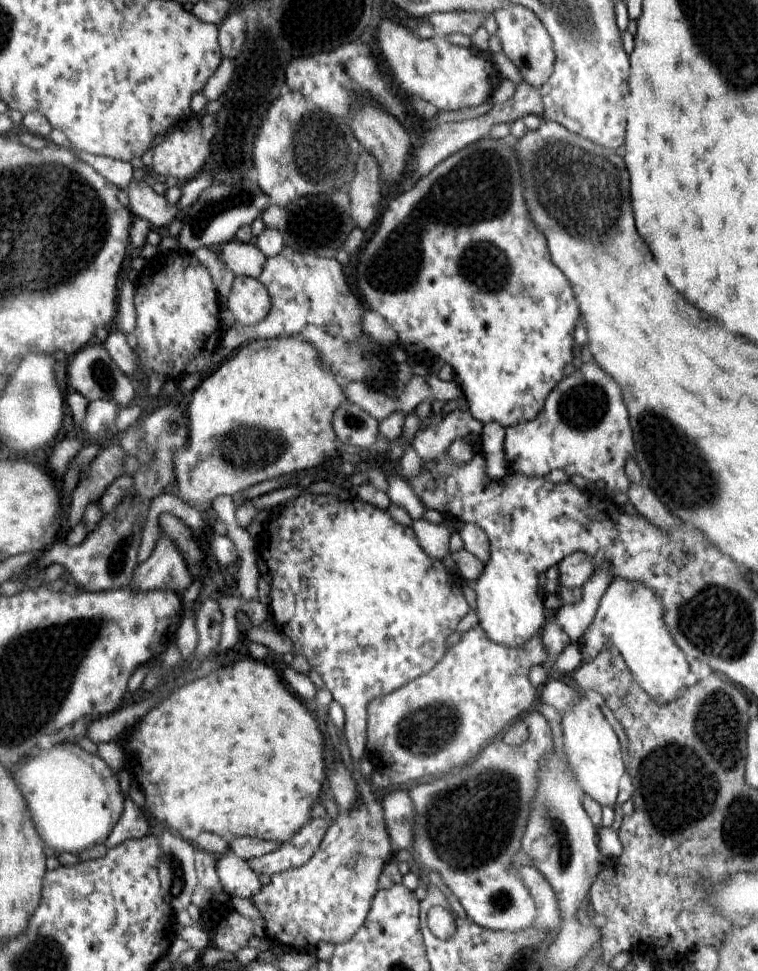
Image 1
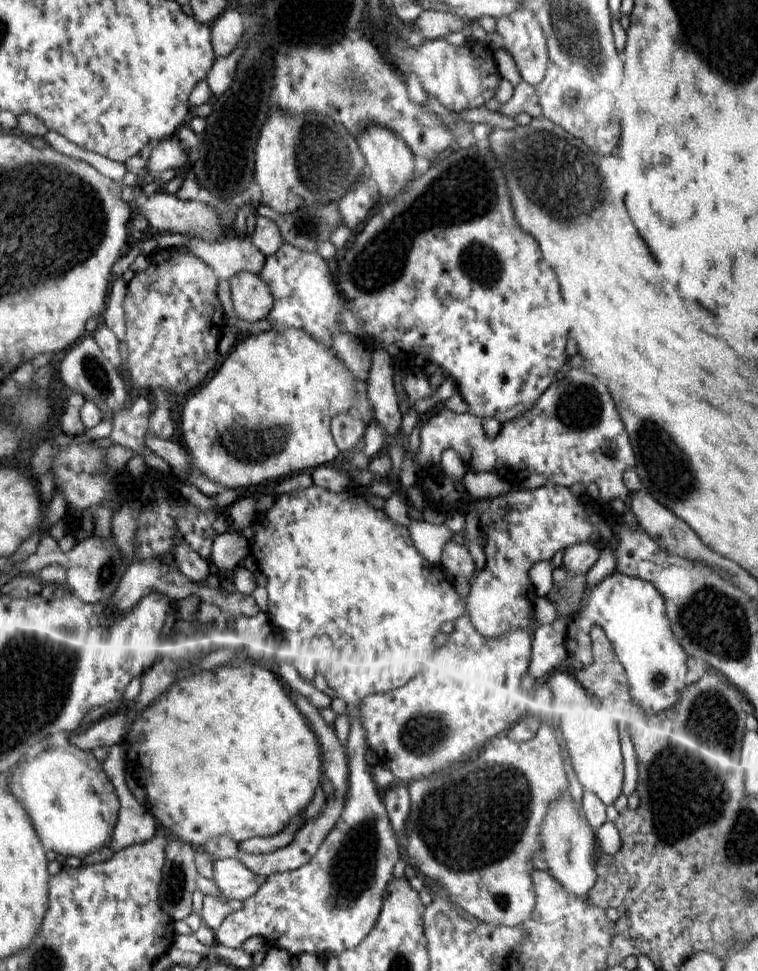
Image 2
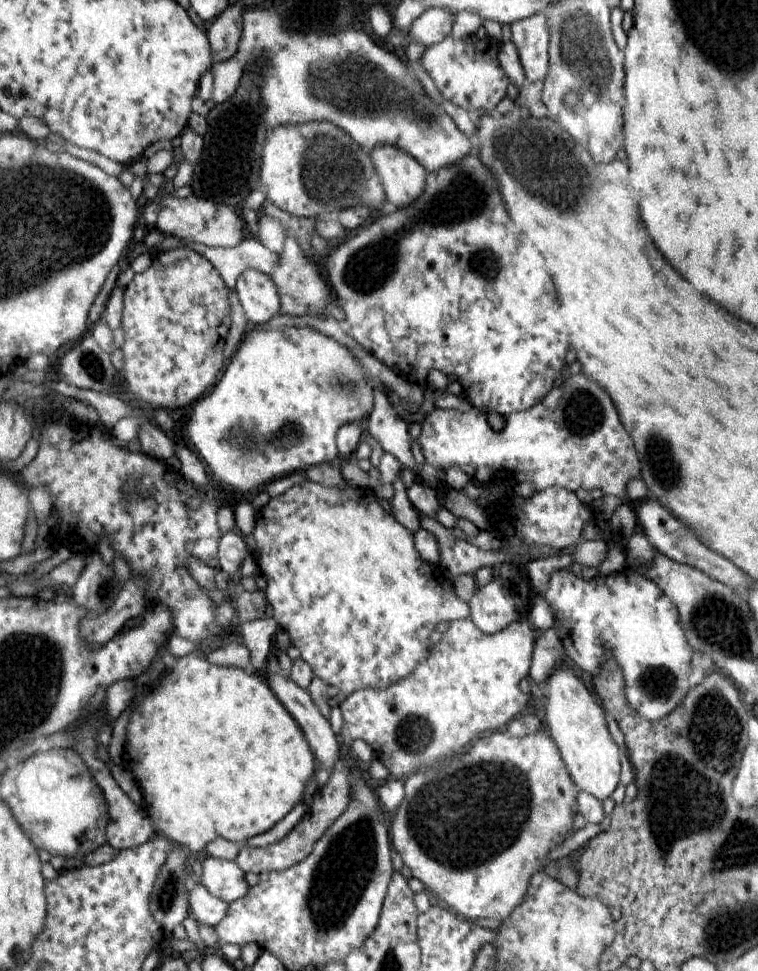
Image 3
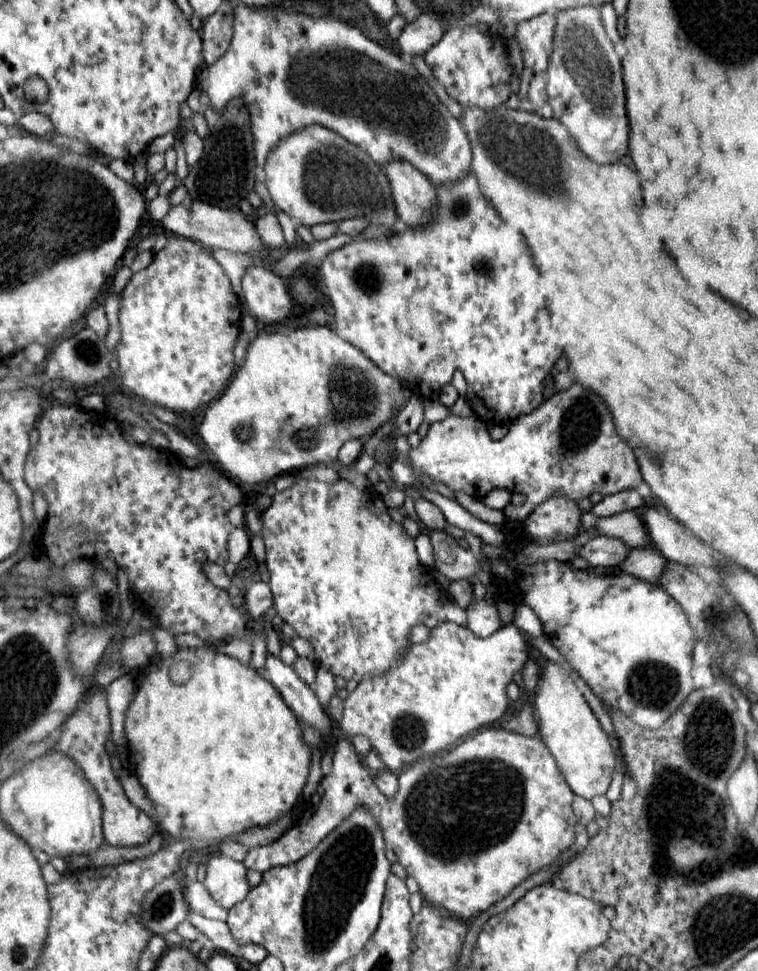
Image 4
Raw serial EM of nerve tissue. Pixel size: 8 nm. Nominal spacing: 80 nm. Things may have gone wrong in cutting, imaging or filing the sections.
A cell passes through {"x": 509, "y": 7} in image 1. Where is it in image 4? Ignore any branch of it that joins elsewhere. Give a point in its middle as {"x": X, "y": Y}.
{"x": 537, "y": 36}

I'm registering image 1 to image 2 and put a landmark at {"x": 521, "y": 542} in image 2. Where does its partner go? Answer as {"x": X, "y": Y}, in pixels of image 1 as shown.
{"x": 525, "y": 543}

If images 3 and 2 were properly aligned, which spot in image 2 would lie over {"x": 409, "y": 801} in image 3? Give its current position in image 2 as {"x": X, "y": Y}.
{"x": 413, "y": 802}

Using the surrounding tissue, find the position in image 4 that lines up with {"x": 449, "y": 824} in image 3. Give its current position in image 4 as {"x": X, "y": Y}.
{"x": 443, "y": 821}

